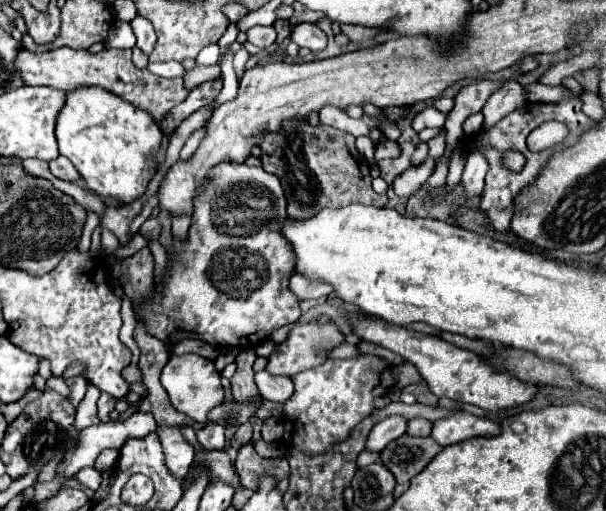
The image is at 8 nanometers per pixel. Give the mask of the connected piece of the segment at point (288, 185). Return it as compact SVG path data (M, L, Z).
M290 120L284 122L278 132L266 132L262 142L258 144L262 150L262 168L280 178L286 198L288 198L288 218L290 220L308 220L320 212L320 208L342 208L348 204L370 204L370 206L386 206L388 196L378 196L372 190L370 164L356 152L354 136L348 132L340 132L336 128L310 126L306 120Z

